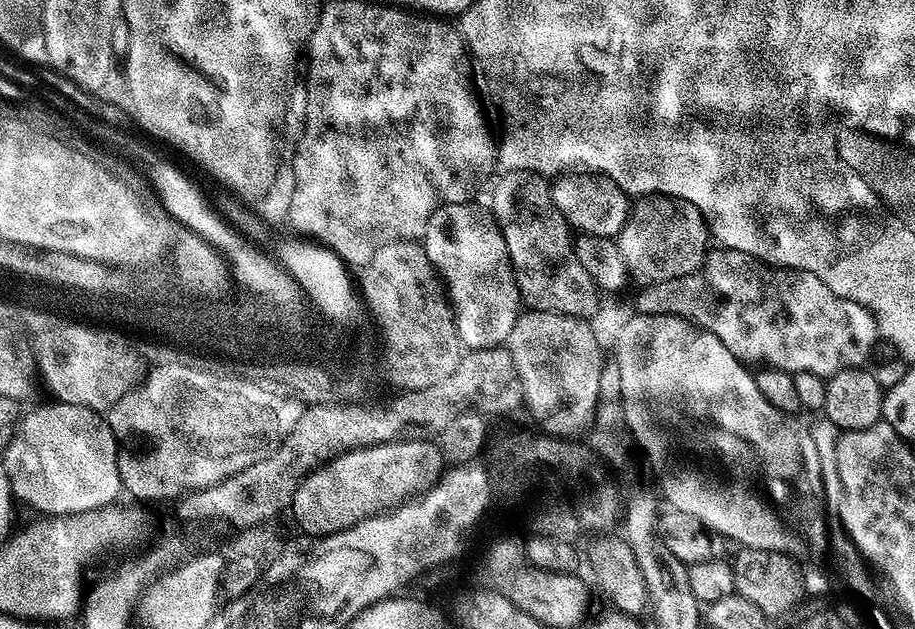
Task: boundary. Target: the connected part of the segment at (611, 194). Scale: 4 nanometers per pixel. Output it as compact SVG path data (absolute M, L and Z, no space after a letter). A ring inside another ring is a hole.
M568 170L551 181L550 191L553 206L562 214L569 229L577 233L614 238L628 219L630 196L608 176L596 175L588 170Z

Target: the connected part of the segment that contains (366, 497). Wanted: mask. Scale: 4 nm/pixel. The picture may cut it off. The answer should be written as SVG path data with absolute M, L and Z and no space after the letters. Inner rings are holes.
M398 440L394 444L375 444L369 448L356 448L335 456L327 464L321 464L305 480L301 480L296 493L290 501L290 512L296 519L299 530L306 536L329 536L331 532L341 532L366 516L375 516L385 510L391 510L405 500L423 493L437 479L436 464L438 453L430 441Z

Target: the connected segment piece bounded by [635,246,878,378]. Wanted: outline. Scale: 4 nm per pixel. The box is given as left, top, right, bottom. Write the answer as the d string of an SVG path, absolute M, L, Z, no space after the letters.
M719 246L713 247L709 251L708 257L702 262L702 266L698 270L694 270L694 274L686 274L682 278L670 278L666 282L652 284L649 288L640 288L637 293L635 308L637 313L660 314L666 310L667 315L690 318L692 323L698 325L699 328L704 328L710 334L714 334L714 338L718 338L718 342L722 342L722 346L726 346L726 350L730 350L734 354L734 358L738 358L740 363L745 366L756 364L755 366L777 368L783 372L793 374L809 372L827 378L847 368L859 368L867 365L874 342L878 338L876 320L862 306L858 306L858 302L850 302L850 298L838 298L838 294L834 294L834 290L830 290L830 286L825 286L819 278L814 278L814 274L810 274L806 270L774 268L771 264L763 264L761 260L754 259L750 254L742 254L742 250L730 250Z

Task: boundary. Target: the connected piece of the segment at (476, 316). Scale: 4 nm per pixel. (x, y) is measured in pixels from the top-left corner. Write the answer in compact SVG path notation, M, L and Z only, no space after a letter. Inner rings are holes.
M476 202L444 204L431 215L422 243L448 294L461 345L469 351L501 347L522 305L505 239L491 211Z

